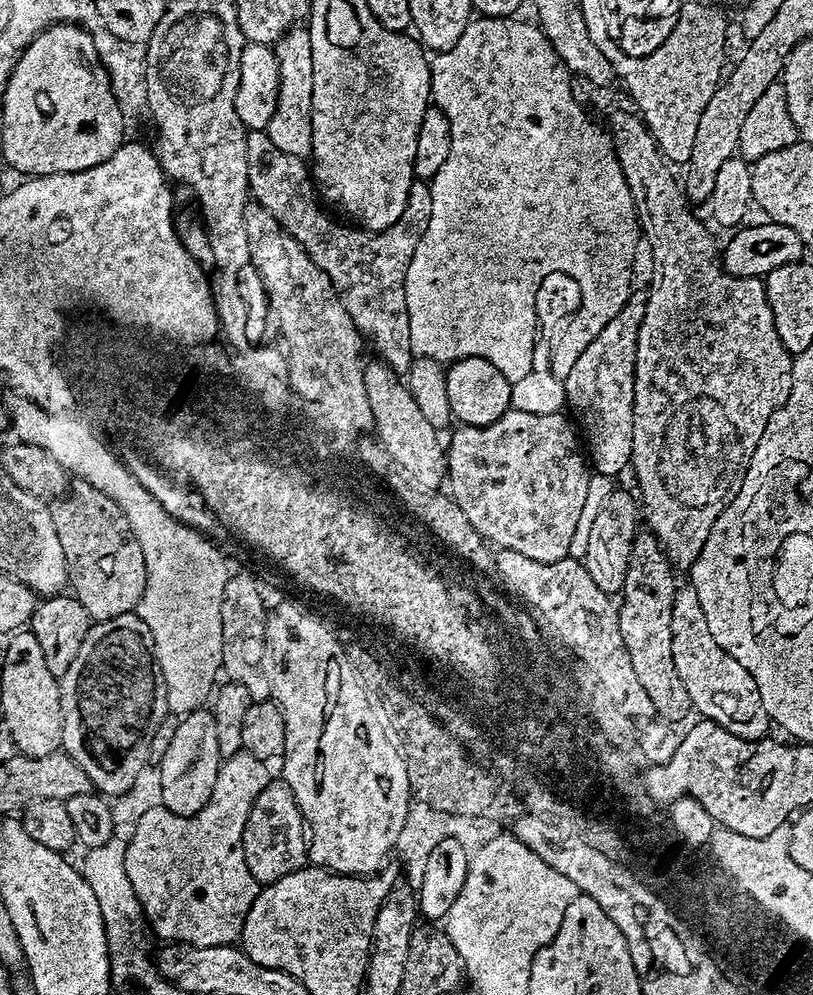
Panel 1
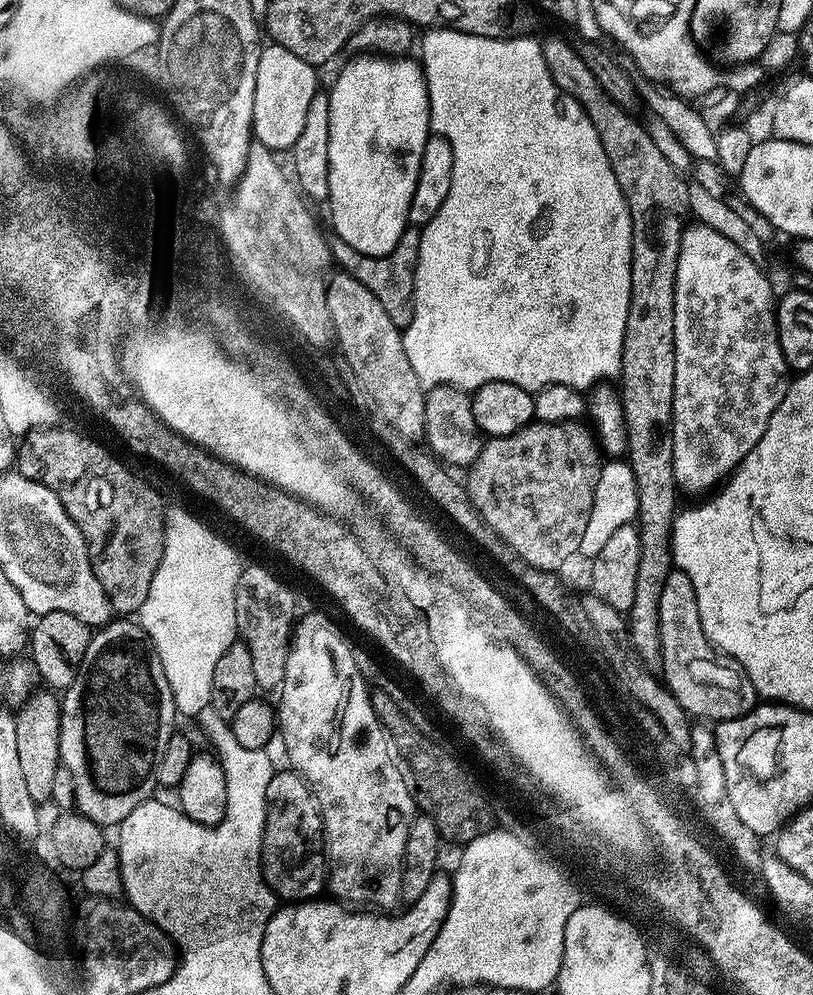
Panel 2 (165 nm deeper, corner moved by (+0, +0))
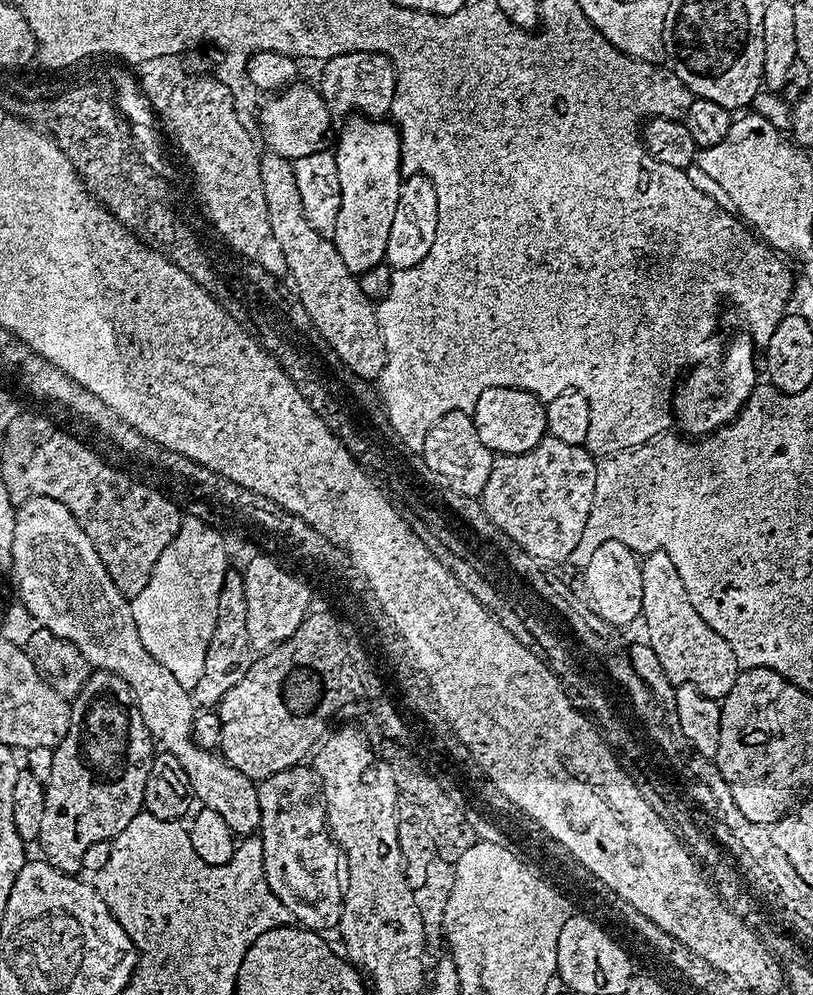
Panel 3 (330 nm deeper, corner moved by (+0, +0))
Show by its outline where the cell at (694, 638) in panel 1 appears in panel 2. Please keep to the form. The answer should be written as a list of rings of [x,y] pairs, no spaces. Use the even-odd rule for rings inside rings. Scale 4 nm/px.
[[[673,570],[662,586],[662,598],[658,598],[658,620],[660,622],[660,664],[664,668],[662,672],[663,683],[678,698],[678,702],[689,717],[701,716],[704,722],[719,722],[733,720],[739,716],[745,716],[751,708],[758,703],[756,687],[750,682],[750,678],[744,673],[737,660],[727,656],[725,652],[715,648],[706,638],[702,630],[702,622],[698,618],[698,602],[694,594],[694,582],[686,573]]]

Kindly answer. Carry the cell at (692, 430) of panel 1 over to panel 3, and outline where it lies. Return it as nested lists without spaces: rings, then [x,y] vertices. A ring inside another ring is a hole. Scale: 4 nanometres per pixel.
[[[741,334],[727,348],[728,345],[719,357],[721,360],[717,368],[697,366],[691,369],[681,379],[676,389],[676,395],[672,398],[674,424],[677,429],[681,428],[679,431],[685,437],[708,436],[711,432],[717,432],[719,428],[725,428],[744,409],[744,404],[750,398],[750,394],[758,387],[758,380],[756,380],[758,352],[751,339]]]

